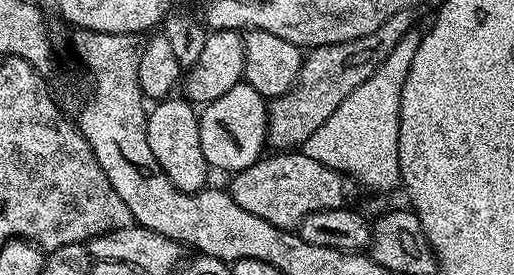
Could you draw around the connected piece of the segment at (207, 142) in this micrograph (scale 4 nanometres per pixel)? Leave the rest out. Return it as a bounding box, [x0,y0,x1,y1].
[199,84,269,175]

